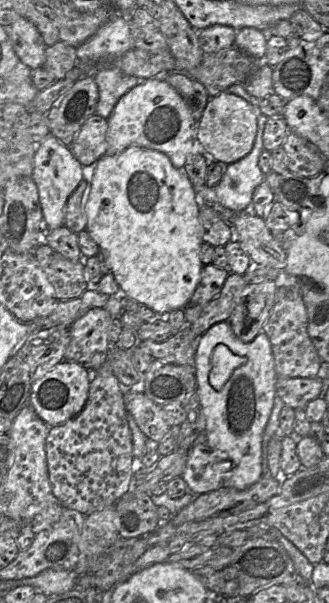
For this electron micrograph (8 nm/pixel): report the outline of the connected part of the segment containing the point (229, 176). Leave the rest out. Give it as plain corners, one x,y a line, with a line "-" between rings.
235,84
230,86
227,91
230,94
237,95
242,97
250,104
255,107
255,114
257,116
257,134
254,141
253,148
251,152
246,155
244,158
240,159
237,162
228,164
224,166
224,174
221,181
215,187
207,187
205,184
201,188
196,188
195,197
198,202
199,208
203,204
219,204
225,208
228,208
234,212
250,211
253,193
255,189
265,181
265,175
259,167
259,156
264,150
263,147
263,132
265,125
267,123
268,117
260,113
258,106
260,104
260,99
250,95
244,88
243,84

